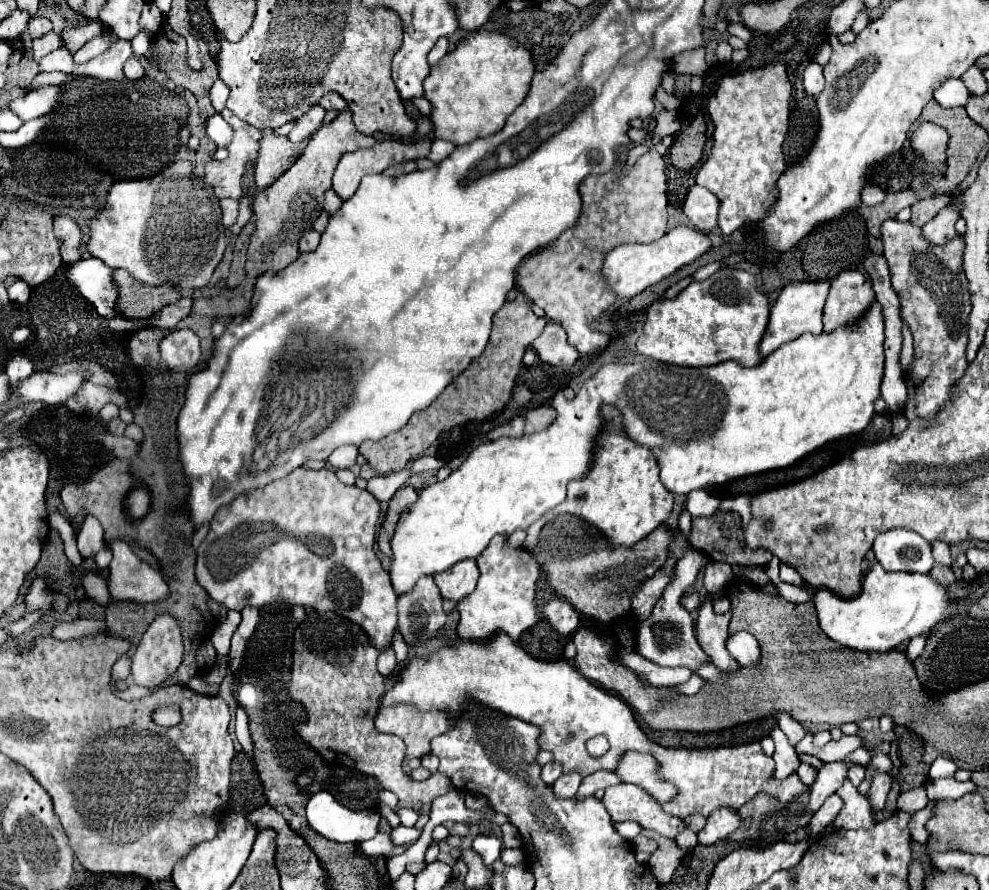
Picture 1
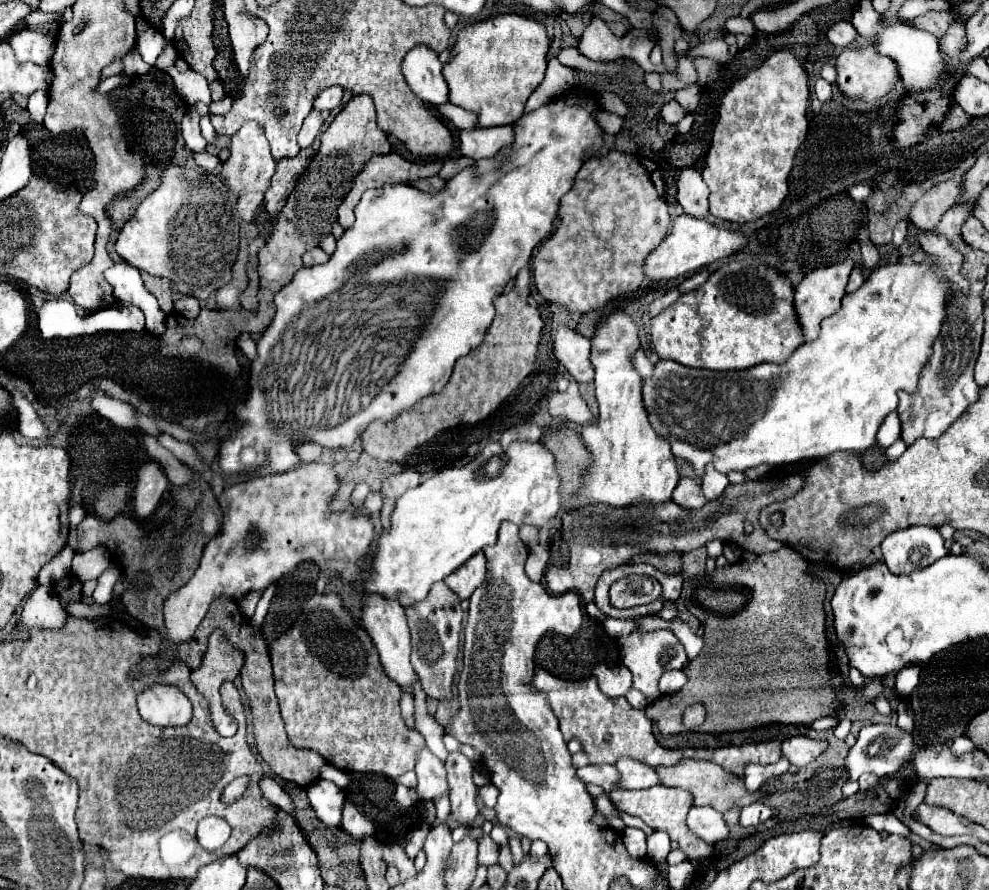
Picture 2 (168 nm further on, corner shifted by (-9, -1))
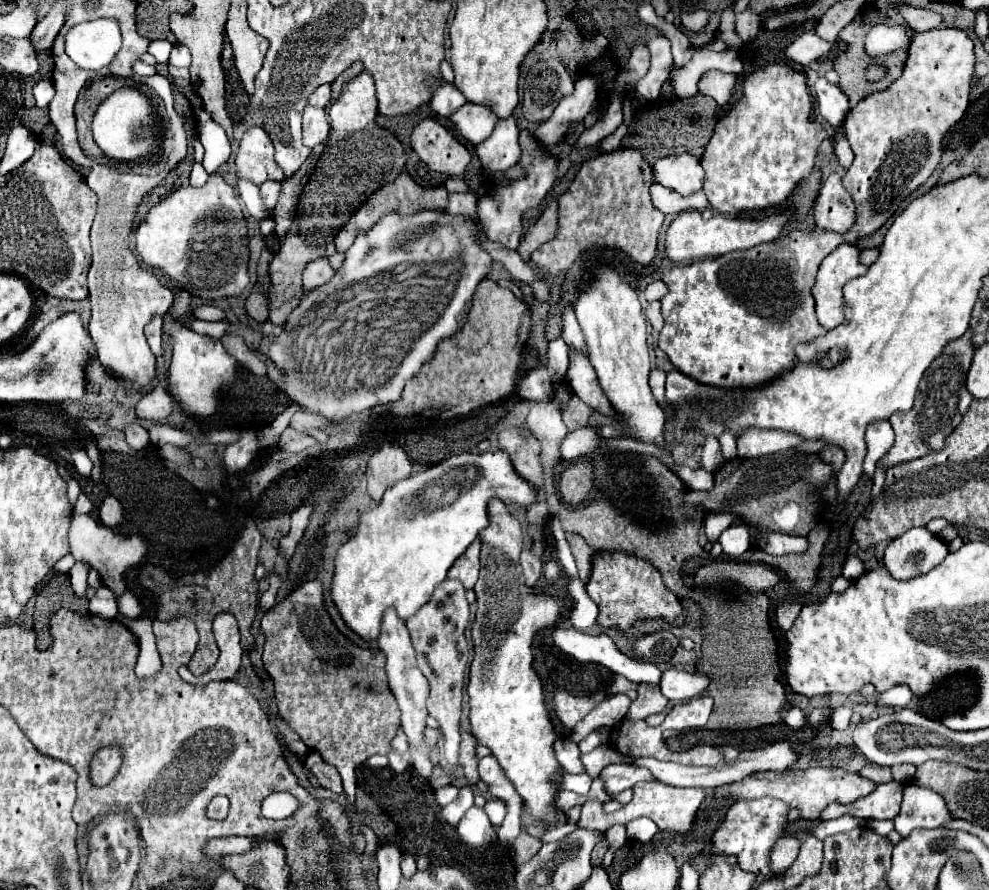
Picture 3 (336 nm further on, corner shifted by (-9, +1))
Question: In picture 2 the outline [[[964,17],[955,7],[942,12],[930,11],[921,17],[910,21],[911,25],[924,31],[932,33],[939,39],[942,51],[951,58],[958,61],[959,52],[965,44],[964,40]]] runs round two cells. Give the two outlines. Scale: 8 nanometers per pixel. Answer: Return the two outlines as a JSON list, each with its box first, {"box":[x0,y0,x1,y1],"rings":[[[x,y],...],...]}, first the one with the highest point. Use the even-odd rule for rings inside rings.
[{"box":[910,7,965,40],"rings":[[[955,7],[950,10],[944,10],[942,12],[930,11],[926,12],[921,17],[914,18],[910,21],[911,25],[924,31],[932,33],[936,38],[942,40],[942,37],[946,35],[948,27],[952,21],[965,22],[964,17],[958,12]]]},{"box":[939,20,965,61],"rings":[[[954,20],[951,22],[946,35],[942,37],[942,40],[939,40],[939,44],[942,46],[942,51],[951,58],[951,60],[958,61],[959,52],[965,44],[964,40],[965,27],[962,22]]]}]

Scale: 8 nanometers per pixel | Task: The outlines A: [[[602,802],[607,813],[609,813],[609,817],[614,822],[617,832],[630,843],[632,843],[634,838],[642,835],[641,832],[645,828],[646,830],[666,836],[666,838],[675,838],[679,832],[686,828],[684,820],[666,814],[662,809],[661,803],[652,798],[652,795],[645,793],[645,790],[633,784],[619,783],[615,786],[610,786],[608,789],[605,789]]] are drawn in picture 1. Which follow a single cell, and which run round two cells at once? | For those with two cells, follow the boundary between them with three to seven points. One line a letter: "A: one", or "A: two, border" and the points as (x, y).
A: two, border (614, 823), (632, 820), (637, 821), (644, 828)

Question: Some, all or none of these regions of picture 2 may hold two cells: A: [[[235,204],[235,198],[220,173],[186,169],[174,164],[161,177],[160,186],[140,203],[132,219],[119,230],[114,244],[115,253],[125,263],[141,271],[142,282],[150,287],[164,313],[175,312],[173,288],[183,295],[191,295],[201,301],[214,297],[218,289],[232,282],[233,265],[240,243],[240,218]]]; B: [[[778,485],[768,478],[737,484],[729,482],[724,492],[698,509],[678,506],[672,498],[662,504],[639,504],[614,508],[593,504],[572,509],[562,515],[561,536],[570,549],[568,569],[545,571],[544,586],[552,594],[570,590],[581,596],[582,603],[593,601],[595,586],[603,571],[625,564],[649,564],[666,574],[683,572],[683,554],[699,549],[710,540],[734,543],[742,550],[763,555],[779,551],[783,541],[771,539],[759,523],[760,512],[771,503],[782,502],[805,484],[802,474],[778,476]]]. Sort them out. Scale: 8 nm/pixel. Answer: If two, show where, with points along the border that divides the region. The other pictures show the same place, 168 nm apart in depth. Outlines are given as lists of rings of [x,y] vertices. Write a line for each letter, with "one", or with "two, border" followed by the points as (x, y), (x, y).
A: two, border (141, 272), (144, 270), (155, 276), (164, 276), (174, 287)
B: two, border (683, 553), (676, 551), (664, 553), (638, 552), (627, 563)

